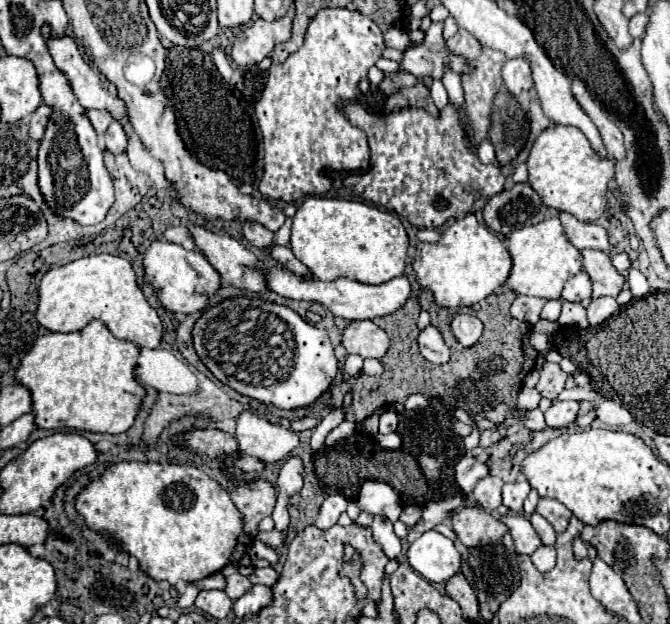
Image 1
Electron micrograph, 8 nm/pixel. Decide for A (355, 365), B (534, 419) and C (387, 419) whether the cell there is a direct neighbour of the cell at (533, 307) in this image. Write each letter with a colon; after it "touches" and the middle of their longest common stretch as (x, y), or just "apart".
A: apart
B: apart
C: apart

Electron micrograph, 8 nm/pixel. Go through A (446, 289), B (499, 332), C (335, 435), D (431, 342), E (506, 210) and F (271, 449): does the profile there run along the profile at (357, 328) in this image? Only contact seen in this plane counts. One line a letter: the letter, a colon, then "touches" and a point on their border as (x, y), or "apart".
A: apart
B: touches (387, 336)
C: apart
D: apart
E: apart
F: apart

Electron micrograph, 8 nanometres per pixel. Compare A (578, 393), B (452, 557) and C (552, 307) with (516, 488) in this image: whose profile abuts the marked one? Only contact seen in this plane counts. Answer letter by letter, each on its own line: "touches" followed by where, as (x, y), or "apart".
A: apart
B: apart
C: apart

